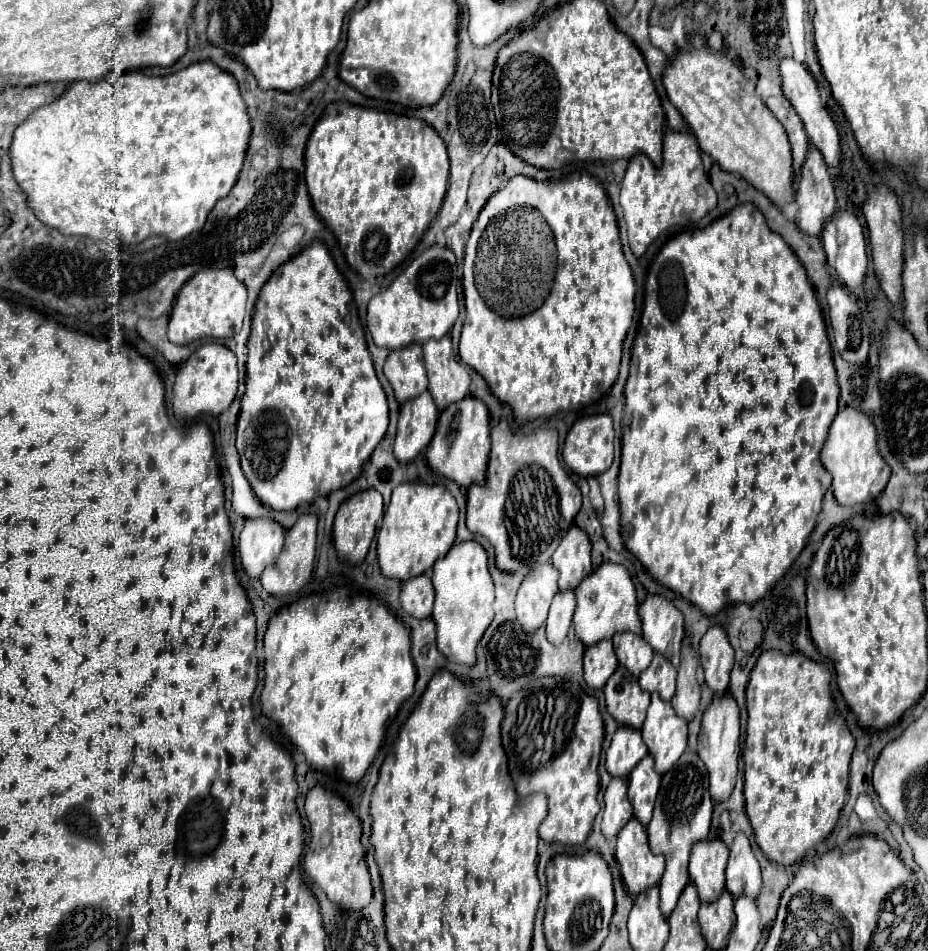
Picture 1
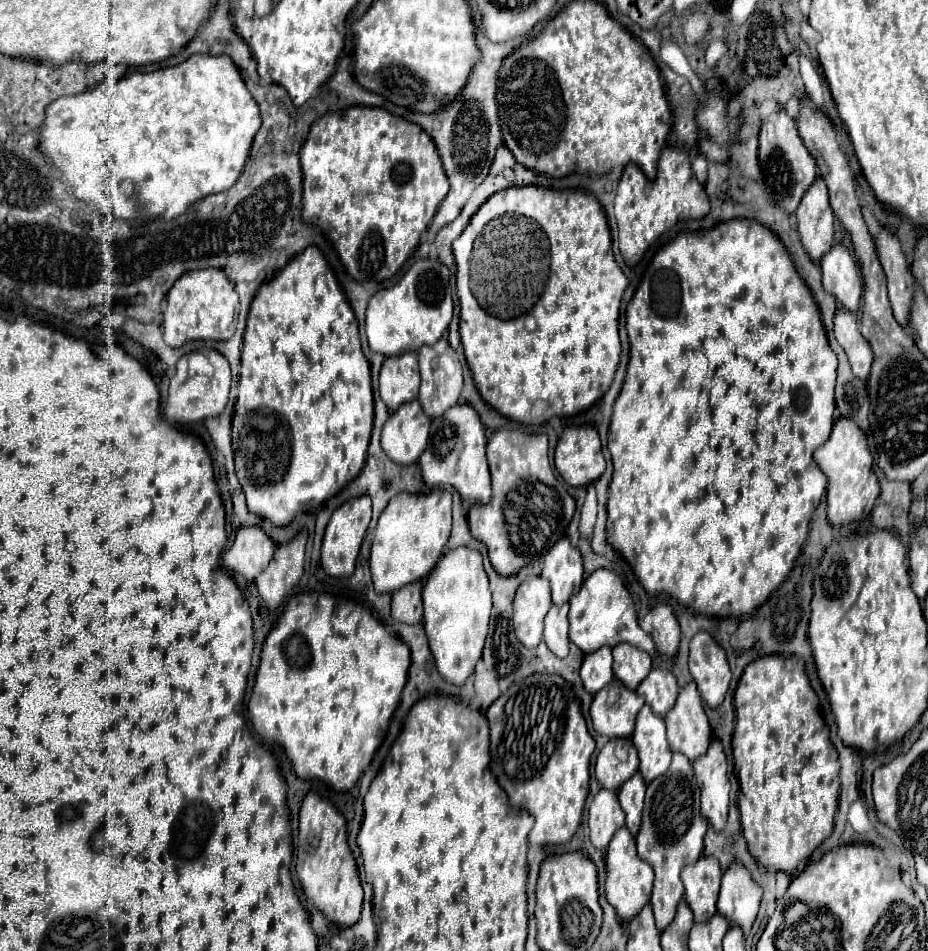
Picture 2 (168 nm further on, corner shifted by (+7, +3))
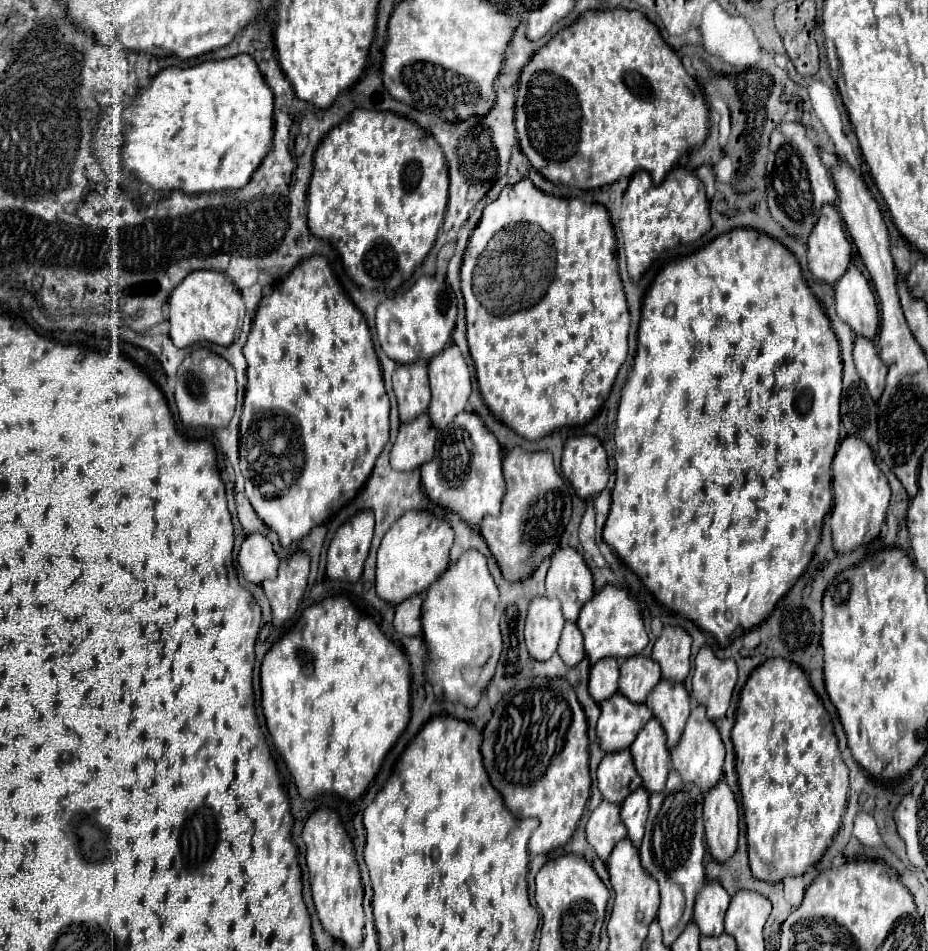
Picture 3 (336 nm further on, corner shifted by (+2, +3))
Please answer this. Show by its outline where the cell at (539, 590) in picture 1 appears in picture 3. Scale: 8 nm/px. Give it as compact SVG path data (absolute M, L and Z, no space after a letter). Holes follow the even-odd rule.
M546 595L534 597L530 601L524 637L528 651L536 661L546 661L556 653L562 625L564 625L564 617L558 601Z

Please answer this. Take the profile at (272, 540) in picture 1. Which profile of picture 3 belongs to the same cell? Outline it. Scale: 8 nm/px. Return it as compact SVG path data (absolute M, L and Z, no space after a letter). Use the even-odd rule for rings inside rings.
M252 533L244 539L238 553L238 565L248 583L258 585L264 579L274 579L278 563L280 559L266 537L262 537L260 533Z

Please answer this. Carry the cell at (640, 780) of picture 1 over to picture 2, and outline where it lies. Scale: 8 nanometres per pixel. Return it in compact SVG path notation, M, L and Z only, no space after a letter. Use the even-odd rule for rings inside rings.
M635 773L625 785L617 791L621 809L625 811L625 827L631 831L631 835L637 835L641 825L641 811L643 811L643 797L645 797L645 781L641 773Z

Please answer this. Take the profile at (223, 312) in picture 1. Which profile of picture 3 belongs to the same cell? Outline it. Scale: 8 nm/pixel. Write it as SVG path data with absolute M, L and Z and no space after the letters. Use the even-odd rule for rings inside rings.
M202 269L190 273L170 295L170 339L176 347L188 347L196 341L230 345L238 337L238 323L244 315L244 299L222 271Z

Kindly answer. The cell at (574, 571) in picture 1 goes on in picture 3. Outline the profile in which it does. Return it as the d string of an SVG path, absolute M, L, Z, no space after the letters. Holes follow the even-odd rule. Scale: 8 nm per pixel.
M574 547L554 551L546 575L546 595L560 601L566 621L576 621L580 607L594 595L592 573Z

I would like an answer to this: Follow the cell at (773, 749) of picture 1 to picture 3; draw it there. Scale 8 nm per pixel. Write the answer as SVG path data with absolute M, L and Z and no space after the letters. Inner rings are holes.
M778 657L754 669L740 693L732 743L748 827L746 839L752 875L770 883L786 875L804 875L810 865L820 861L842 823L848 799L848 767L842 761L830 717L798 665Z

